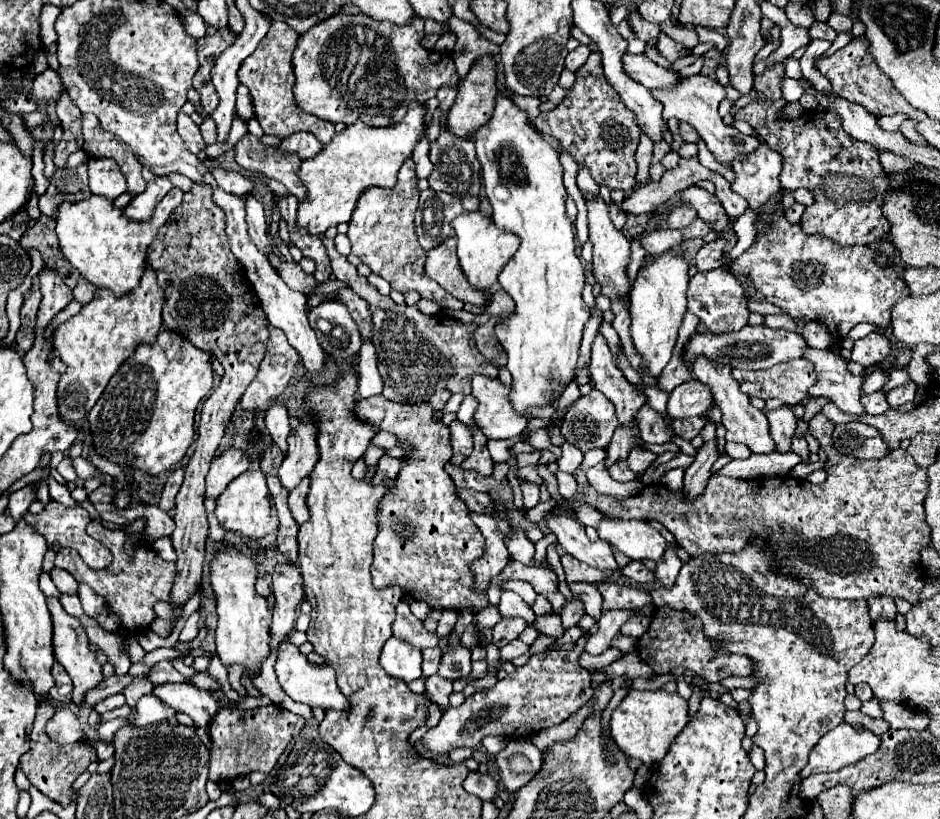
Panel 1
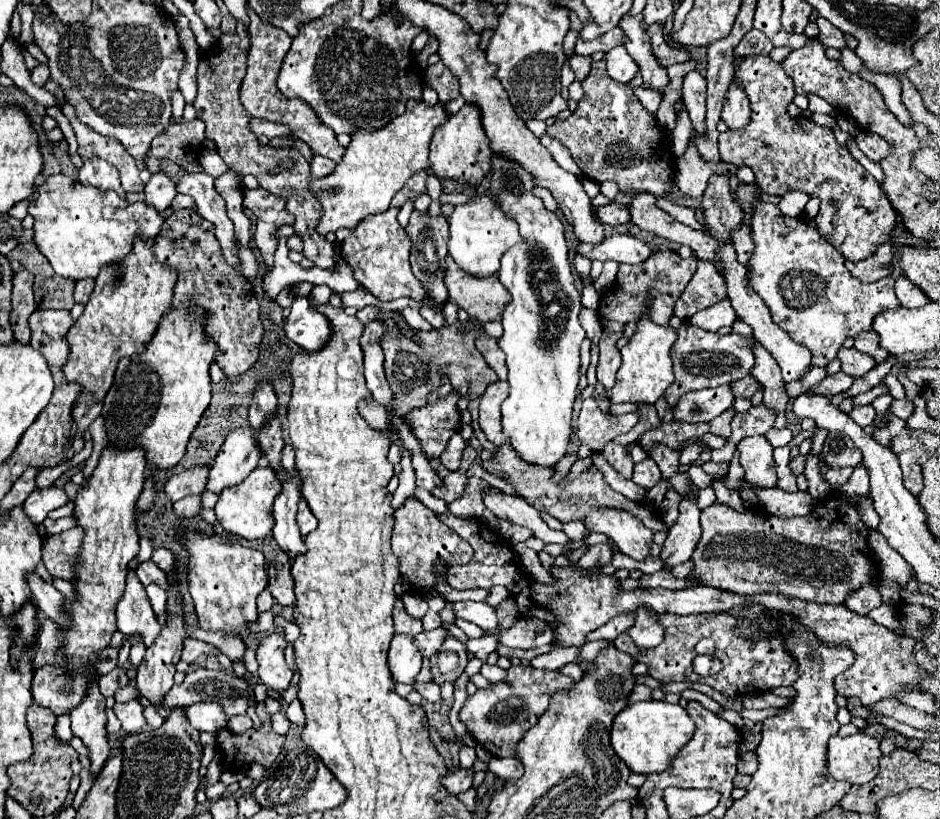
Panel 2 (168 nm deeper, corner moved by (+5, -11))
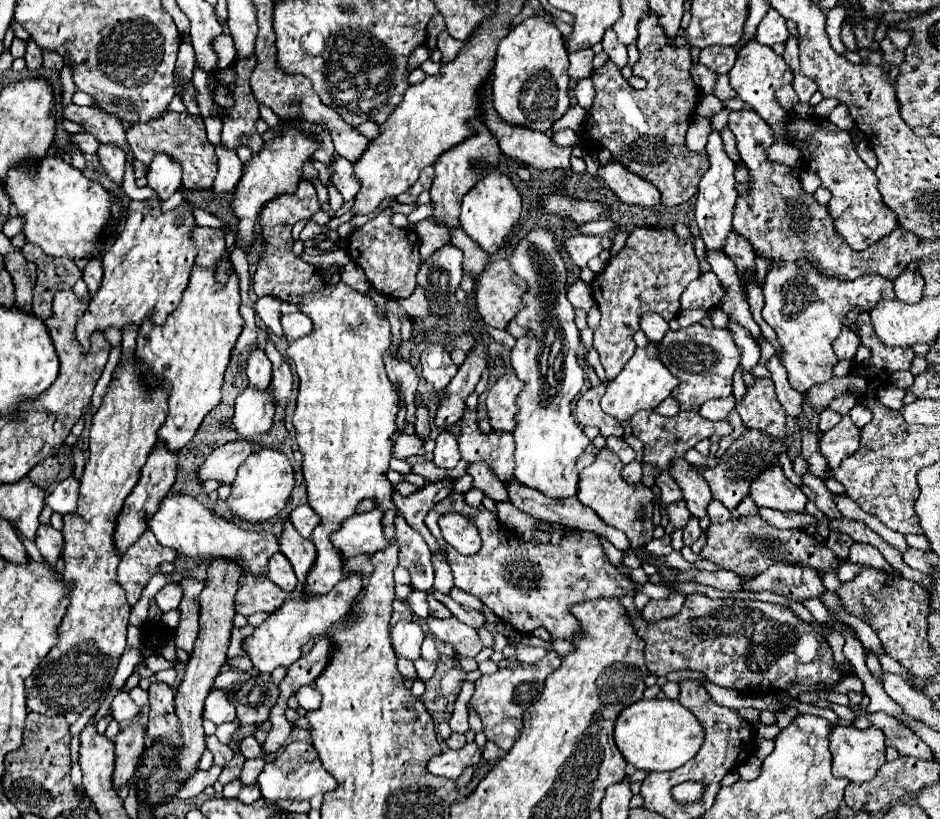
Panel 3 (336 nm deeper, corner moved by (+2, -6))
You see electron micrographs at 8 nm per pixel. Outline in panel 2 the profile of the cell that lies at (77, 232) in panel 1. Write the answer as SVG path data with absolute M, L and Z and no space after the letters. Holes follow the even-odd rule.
M61 173L49 175L39 185L39 197L29 203L27 211L35 219L33 241L39 251L47 257L57 275L75 281L81 277L95 279L103 265L129 255L137 235L157 237L163 225L163 217L145 201L129 203L117 193L101 193Z

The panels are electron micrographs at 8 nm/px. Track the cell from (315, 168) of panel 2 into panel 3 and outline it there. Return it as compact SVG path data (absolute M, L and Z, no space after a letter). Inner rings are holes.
M336 156L334 162L328 164L328 176L332 186L342 194L344 200L352 200L358 192L358 182L352 176L352 162L344 160L342 156Z

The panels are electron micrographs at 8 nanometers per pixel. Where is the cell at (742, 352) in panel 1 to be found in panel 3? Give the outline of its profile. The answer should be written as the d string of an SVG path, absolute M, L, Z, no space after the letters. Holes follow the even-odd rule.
M696 322L688 328L668 330L660 348L660 360L680 380L678 388L672 392L680 410L698 410L706 400L732 394L732 376L740 364L740 352L734 342L734 334L728 328L706 328Z

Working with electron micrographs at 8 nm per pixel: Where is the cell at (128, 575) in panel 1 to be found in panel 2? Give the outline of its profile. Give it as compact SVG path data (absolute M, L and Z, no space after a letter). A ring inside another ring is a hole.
M73 527L59 535L45 537L43 547L41 547L41 553L43 553L41 559L47 567L47 571L51 573L51 577L61 577L61 579L73 581L73 577L75 577L73 563L77 561L75 557L79 553L81 537L83 537L83 529L79 529L79 527Z

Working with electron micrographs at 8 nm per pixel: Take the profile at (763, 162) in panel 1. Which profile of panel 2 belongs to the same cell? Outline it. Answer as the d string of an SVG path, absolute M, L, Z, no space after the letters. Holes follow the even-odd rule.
M745 183L737 189L737 199L739 201L749 201L755 203L755 213L751 219L751 237L755 243L755 253L749 261L749 285L751 289L763 299L763 303L769 307L771 319L791 335L793 341L805 345L811 351L811 367L827 367L833 359L835 353L841 349L841 343L847 337L857 337L861 331L869 331L873 317L879 315L881 311L895 309L899 307L899 301L893 291L893 277L879 279L873 283L865 283L855 279L847 267L845 259L841 253L835 251L835 247L823 239L813 225L809 225L803 219L791 219L785 217L777 205L773 203L763 203L757 197L757 185Z

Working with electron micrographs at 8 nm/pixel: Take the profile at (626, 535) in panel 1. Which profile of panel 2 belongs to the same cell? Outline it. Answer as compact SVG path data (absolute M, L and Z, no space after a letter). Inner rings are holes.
M591 509L583 521L591 531L613 539L623 555L637 561L643 561L649 555L653 531L647 529L633 513L627 513L625 509Z

